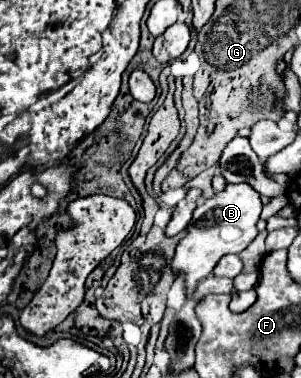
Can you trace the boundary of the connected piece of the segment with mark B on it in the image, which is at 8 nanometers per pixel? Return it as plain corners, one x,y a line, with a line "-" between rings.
228,184
224,192
218,192
202,206
194,210
192,222
188,226
188,234
178,242
176,256
172,260
174,274
184,276
186,296
192,298
200,280
208,278
218,264
218,260
226,254
240,254
258,234
256,222
262,212
260,194
252,190
248,184

